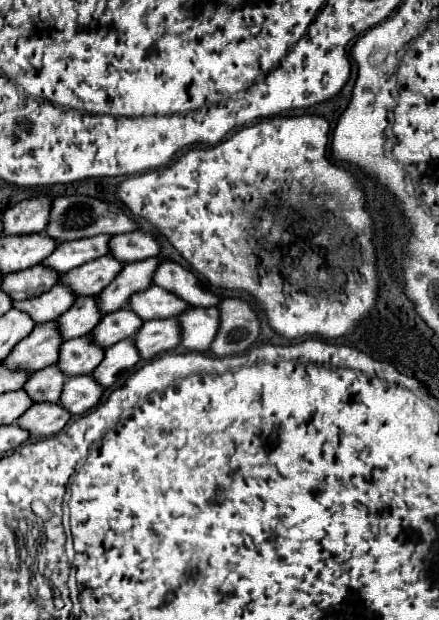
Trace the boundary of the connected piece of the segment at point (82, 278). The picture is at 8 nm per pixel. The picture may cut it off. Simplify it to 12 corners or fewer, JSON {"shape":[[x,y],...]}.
{"shape":[[110,253],[60,279],[76,295],[100,295],[122,261]]}

